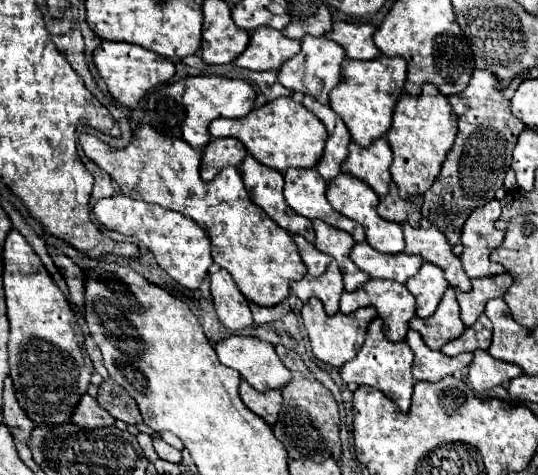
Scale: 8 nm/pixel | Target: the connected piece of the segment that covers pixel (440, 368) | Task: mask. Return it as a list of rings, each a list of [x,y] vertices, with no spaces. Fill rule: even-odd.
[[[408,330],[406,336],[406,344],[412,348],[414,352],[414,366],[412,366],[412,374],[414,380],[428,380],[428,382],[438,382],[444,376],[456,374],[458,370],[466,368],[472,362],[472,354],[458,354],[454,358],[444,356],[442,352],[434,352],[430,350],[422,336],[416,334],[416,330]]]

